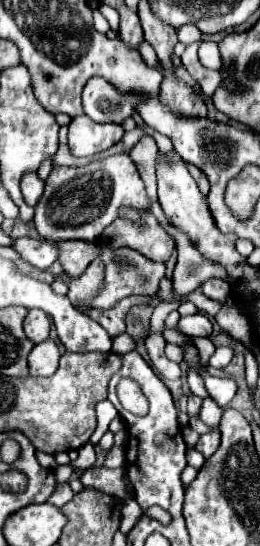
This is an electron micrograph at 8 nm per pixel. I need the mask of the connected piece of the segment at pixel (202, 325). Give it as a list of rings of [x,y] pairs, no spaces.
[[[197,312],[193,316],[183,316],[179,320],[179,330],[187,336],[211,336],[213,324],[205,314]]]

